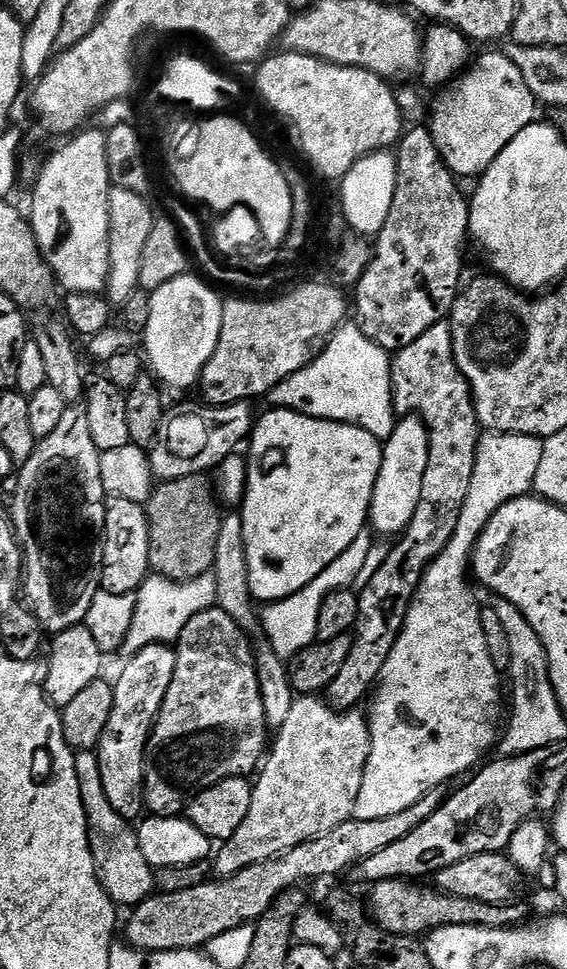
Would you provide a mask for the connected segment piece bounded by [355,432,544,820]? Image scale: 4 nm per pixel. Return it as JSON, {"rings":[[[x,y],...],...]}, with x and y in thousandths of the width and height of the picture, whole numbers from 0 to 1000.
{"rings":[[[861,446],[848,449],[847,462],[840,465],[836,493],[829,497],[829,510],[822,510],[808,547],[787,568],[748,590],[741,607],[716,634],[713,649],[698,659],[681,687],[670,692],[670,715],[653,734],[656,773],[642,796],[638,815],[631,819],[626,845],[681,844],[716,836],[720,832],[730,832],[758,815],[788,810],[788,805],[817,797],[831,798],[854,784],[850,782],[866,774],[868,767],[873,764],[877,767],[878,752],[884,750],[882,734],[887,731],[891,734],[892,718],[882,715],[882,693],[875,690],[875,681],[868,678],[868,669],[854,653],[847,623],[825,604],[829,575],[854,544],[864,535],[871,535],[875,527],[892,518],[929,512],[940,507],[958,460],[959,454],[951,450],[915,450],[905,446]]]}

